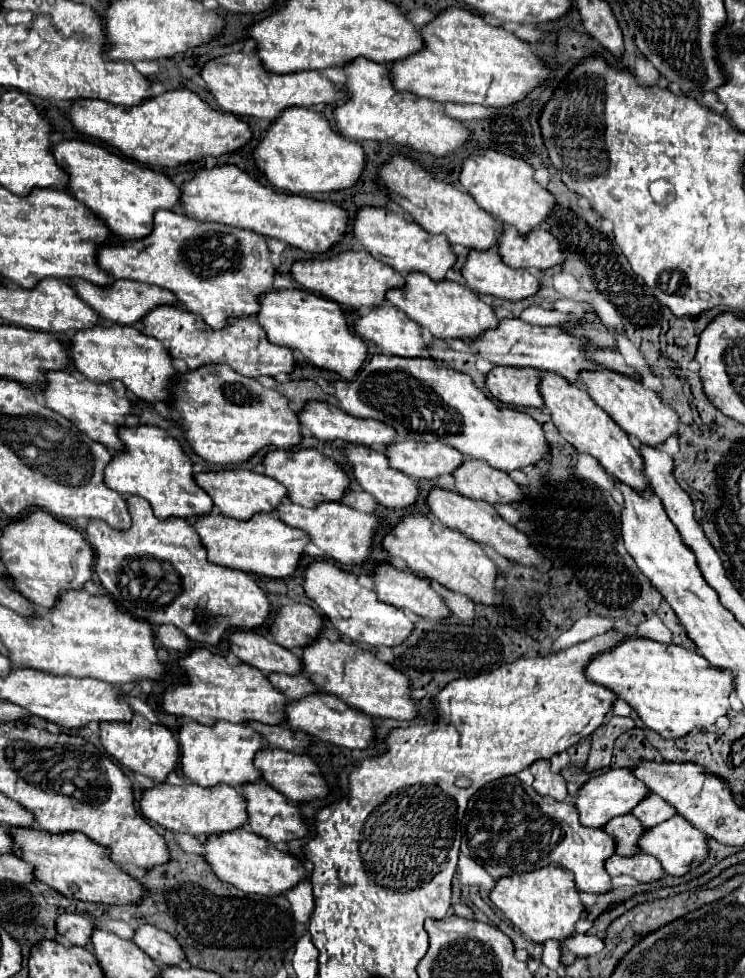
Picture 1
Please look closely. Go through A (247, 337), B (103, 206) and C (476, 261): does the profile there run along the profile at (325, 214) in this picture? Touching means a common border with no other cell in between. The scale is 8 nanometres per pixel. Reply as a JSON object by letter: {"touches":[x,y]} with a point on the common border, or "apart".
{"A":"apart","B":{"touches":[180,198]},"C":"apart"}

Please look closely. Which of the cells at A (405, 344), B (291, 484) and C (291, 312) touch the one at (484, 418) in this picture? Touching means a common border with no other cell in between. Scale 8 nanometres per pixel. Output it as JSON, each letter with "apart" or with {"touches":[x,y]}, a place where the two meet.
{"A":{"touches":[404,357]},"B":"apart","C":{"touches":[358,372]}}

